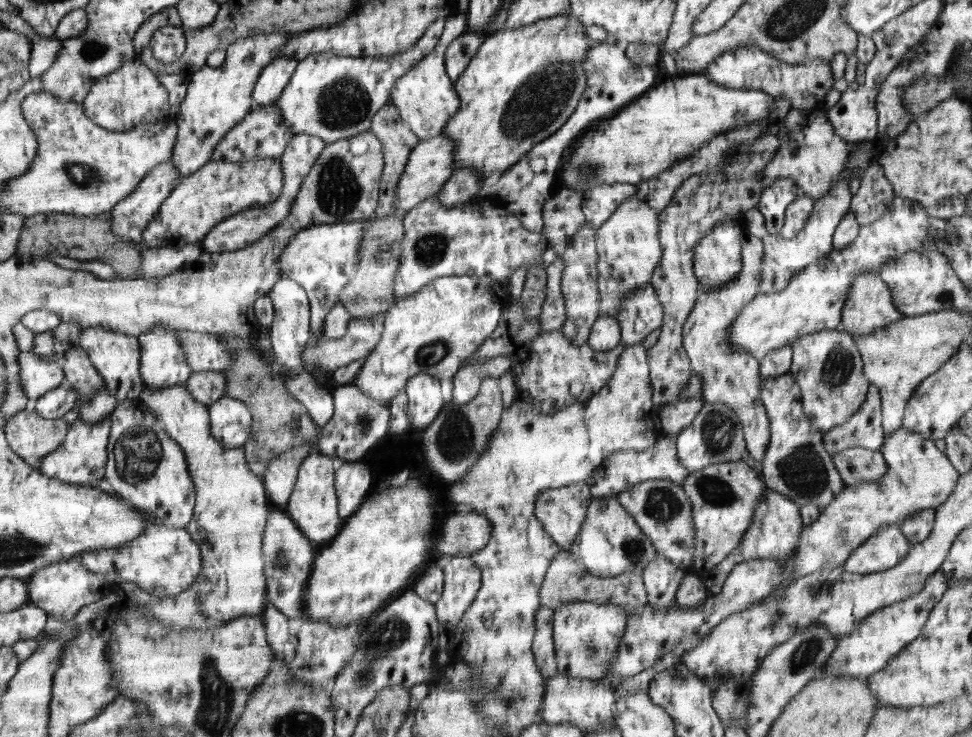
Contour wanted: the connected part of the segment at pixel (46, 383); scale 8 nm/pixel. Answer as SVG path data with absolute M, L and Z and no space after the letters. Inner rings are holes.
M19 351L16 361L20 367L18 385L27 399L27 409L33 409L36 400L47 391L64 385L62 368L58 363L35 354L33 351Z

